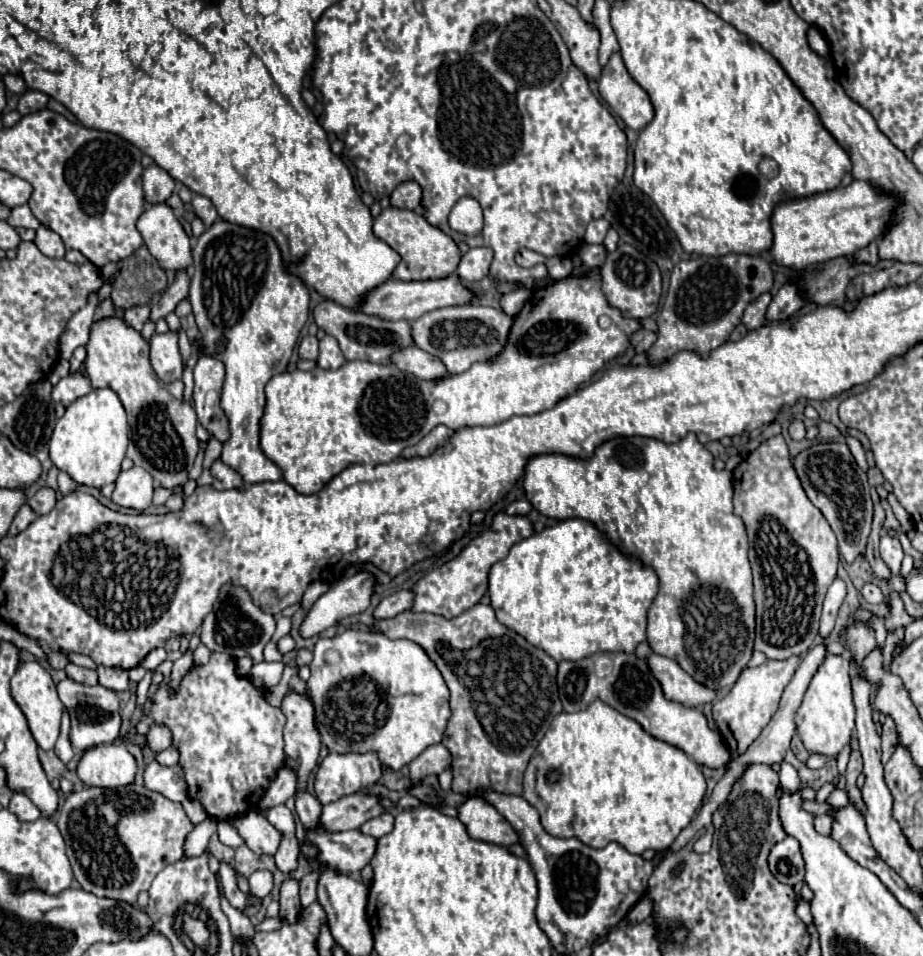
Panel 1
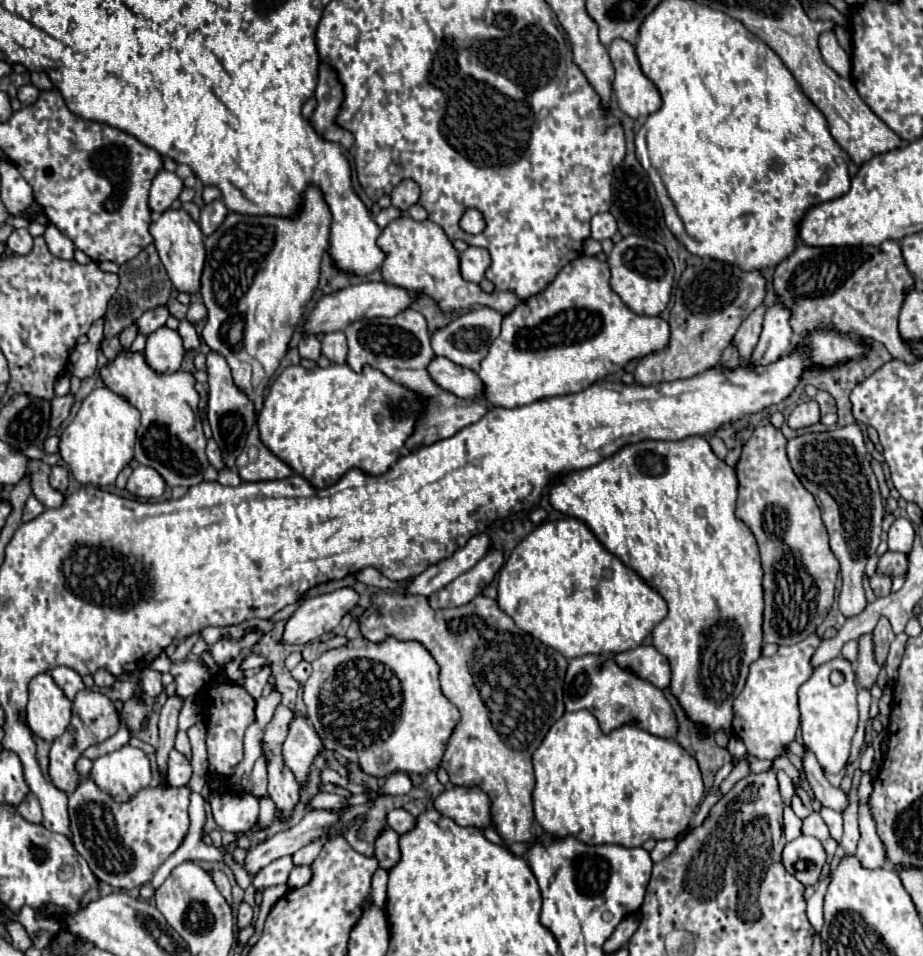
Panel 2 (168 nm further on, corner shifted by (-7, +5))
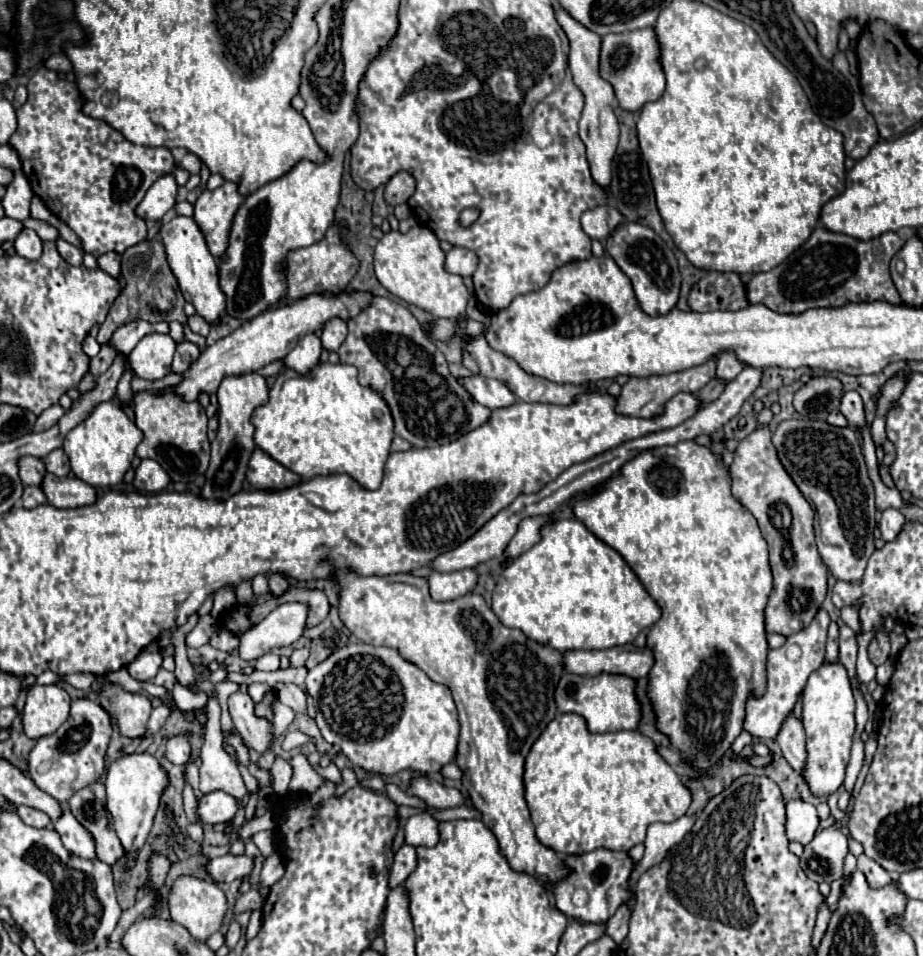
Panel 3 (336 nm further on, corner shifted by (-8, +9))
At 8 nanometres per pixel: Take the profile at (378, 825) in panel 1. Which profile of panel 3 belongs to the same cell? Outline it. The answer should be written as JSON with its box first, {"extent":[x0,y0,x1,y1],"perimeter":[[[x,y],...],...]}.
{"extent":[405,812,439,848],"perimeter":[[[427,812],[411,816],[405,824],[405,842],[415,848],[435,846],[439,842],[439,822]]]}

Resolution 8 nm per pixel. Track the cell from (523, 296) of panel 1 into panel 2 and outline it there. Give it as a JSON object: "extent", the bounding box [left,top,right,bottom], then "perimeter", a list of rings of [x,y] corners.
{"extent":[378,216,520,314],"perimeter":[[[400,216],[400,218],[392,220],[382,230],[382,234],[378,238],[378,246],[386,252],[386,260],[382,264],[384,280],[388,284],[404,286],[410,292],[428,294],[428,296],[436,298],[444,312],[452,312],[452,310],[466,308],[472,304],[486,304],[504,314],[510,314],[510,310],[514,310],[514,306],[520,302],[514,292],[486,294],[486,292],[482,292],[480,284],[462,280],[460,252],[454,248],[452,240],[446,236],[446,232],[430,220],[416,222],[410,216]]]}

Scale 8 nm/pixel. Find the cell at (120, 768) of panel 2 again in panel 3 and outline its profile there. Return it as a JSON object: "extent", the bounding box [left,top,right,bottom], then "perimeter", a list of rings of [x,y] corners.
{"extent":[105,752,169,870],"perimeter":[[[147,752],[143,754],[129,754],[121,756],[119,760],[111,762],[107,776],[105,776],[105,788],[107,788],[107,812],[111,814],[113,828],[121,840],[121,846],[125,848],[125,870],[131,870],[137,862],[137,854],[147,844],[153,818],[159,810],[161,796],[165,788],[169,786],[169,774],[161,768],[161,764]]]}

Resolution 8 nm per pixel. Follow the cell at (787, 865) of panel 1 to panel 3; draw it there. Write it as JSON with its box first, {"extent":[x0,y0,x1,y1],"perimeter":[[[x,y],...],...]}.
{"extent":[801,822,847,882],"perimeter":[[[841,822],[819,830],[805,846],[801,856],[803,872],[815,882],[835,882],[843,878],[843,862],[847,856],[847,836],[841,832]]]}

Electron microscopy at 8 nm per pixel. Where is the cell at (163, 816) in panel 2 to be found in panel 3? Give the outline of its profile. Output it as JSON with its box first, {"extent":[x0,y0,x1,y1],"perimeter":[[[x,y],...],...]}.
{"extent":[69,784,125,864],"perimeter":[[[89,784],[69,798],[71,814],[93,834],[97,858],[105,864],[115,864],[125,856],[125,850],[115,834],[109,812],[105,808],[105,786]]]}

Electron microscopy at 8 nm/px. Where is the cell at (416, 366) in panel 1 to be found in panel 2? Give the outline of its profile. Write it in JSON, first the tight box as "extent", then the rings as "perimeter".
{"extent":[426,356,482,398],"perimeter":[[[434,356],[426,370],[442,390],[456,394],[458,398],[476,398],[482,394],[482,382],[478,374],[454,364],[444,356]]]}

